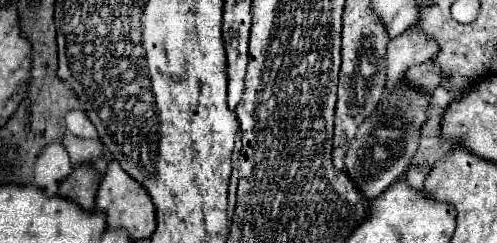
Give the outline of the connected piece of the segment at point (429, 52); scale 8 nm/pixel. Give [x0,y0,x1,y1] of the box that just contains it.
[386,26,440,90]

